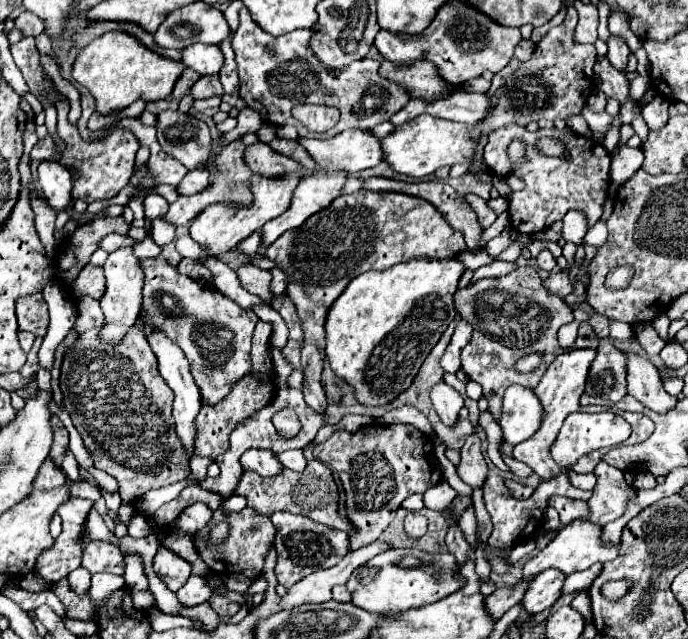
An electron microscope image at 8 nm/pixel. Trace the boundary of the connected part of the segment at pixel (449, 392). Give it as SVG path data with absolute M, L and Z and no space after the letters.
M439 381L437 385L433 385L429 391L429 397L441 421L445 425L453 425L459 417L459 411L463 409L463 397L445 381Z

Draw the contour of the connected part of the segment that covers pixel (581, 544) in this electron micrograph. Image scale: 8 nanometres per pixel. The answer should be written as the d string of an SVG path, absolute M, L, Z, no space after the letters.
M577 519L577 521L569 523L567 527L563 527L559 531L559 535L543 551L533 555L525 563L523 577L529 579L529 577L533 577L533 575L537 575L537 573L541 573L541 571L545 571L549 567L557 567L557 569L561 569L565 573L583 571L583 569L591 567L597 561L603 561L603 563L605 561L613 561L613 557L619 555L619 547L621 547L619 543L611 543L609 545L609 543L603 541L603 527L601 525L597 525L597 523L589 521L589 519Z

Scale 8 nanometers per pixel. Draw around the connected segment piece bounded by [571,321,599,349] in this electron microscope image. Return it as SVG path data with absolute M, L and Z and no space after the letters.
M585 321L585 323L581 323L581 327L579 327L579 337L577 337L577 341L571 345L571 349L583 349L583 347L597 347L599 345L599 339L597 339L597 335L595 335L595 331L593 331L593 327Z

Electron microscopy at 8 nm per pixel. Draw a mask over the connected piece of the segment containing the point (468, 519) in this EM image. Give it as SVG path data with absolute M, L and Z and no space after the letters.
M473 504L466 509L459 519L459 526L461 527L463 533L465 533L465 538L473 547L477 548L476 541L476 515Z

